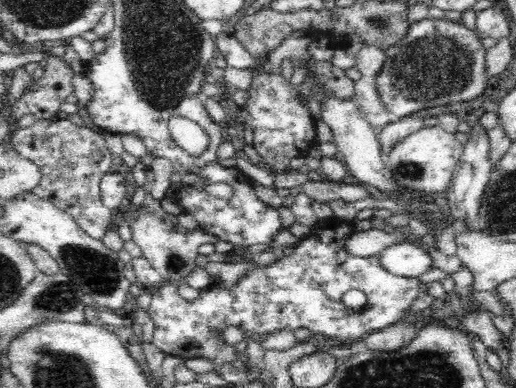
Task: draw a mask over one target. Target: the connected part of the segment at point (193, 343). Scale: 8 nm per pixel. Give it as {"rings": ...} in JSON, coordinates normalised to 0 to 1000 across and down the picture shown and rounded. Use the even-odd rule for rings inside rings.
{"rings":[[[649,557],[632,570],[618,567],[614,577],[622,598],[618,603],[601,598],[587,611],[570,637],[566,657],[550,657],[539,673],[512,686],[508,693],[496,680],[488,680],[448,742],[434,742],[417,719],[417,727],[403,742],[386,747],[388,758],[380,771],[364,776],[349,765],[341,732],[333,724],[318,724],[316,737],[297,760],[285,799],[298,830],[293,881],[308,905],[326,915],[347,915],[359,925],[374,920],[403,925],[403,930],[411,930],[413,954],[419,956],[434,936],[457,928],[457,894],[438,887],[426,861],[446,838],[463,843],[481,871],[494,869],[504,876],[525,858],[547,853],[547,848],[568,856],[581,843],[593,843],[612,863],[647,874],[655,887],[671,887],[674,879],[694,876],[705,858],[717,858],[729,848],[738,851],[779,822],[787,812],[787,796],[802,781],[814,755],[814,722],[806,714],[775,714],[748,698],[738,686],[733,657],[717,657],[717,662],[678,657],[667,642],[667,629],[678,603],[690,598],[684,595],[680,570],[663,567]],[[678,745],[698,745],[711,760],[709,784],[694,802],[674,794],[663,778],[663,760]]]}

